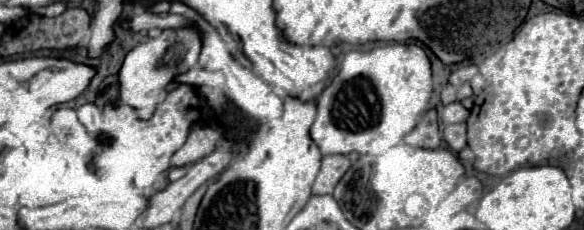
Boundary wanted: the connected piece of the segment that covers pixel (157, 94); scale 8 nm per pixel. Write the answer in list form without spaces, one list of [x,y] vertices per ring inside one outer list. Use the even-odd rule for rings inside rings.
[[[181,28],[181,30],[165,30],[159,38],[149,40],[147,44],[139,44],[127,52],[121,70],[119,70],[119,100],[135,108],[141,120],[149,120],[155,108],[165,100],[165,96],[177,88],[175,76],[185,74],[197,64],[201,52],[201,38],[197,30]],[[173,38],[173,40],[171,40]],[[171,40],[171,42],[169,42]],[[177,42],[177,44],[173,44]]]

